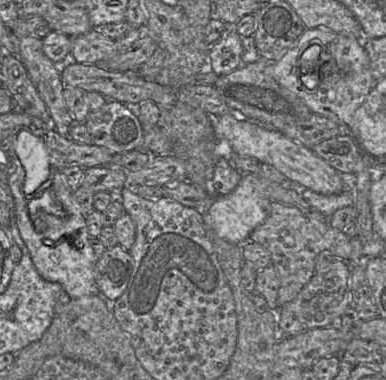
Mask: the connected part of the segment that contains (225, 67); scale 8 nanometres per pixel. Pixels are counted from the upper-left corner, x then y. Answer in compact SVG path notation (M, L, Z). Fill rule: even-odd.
M226 25L220 39L208 53L208 67L218 77L230 74L242 65L243 46L234 25Z

